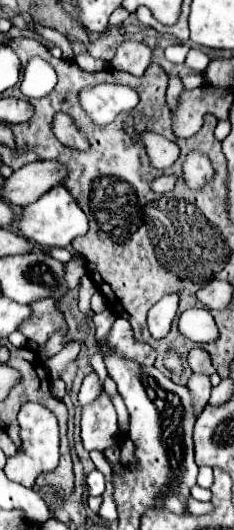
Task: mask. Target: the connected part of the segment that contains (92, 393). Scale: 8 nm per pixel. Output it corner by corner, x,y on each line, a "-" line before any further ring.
93,371
83,379
78,393
78,401
82,406
86,406
95,400
95,396
99,396
99,390
101,390
101,382
98,375

